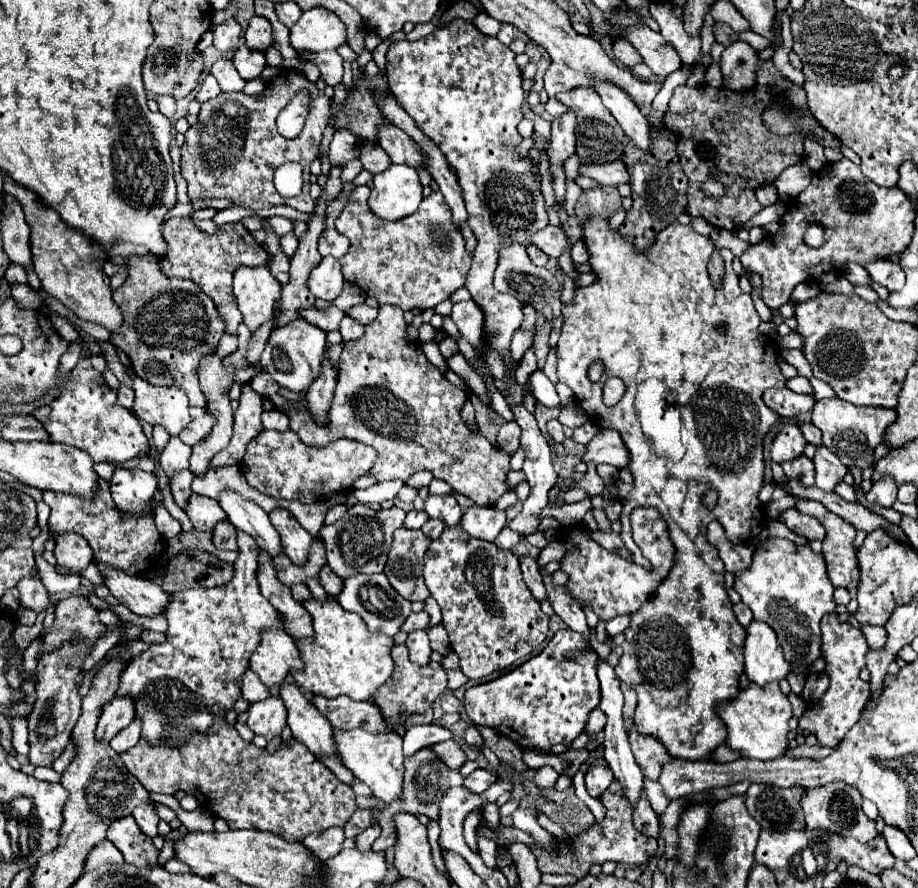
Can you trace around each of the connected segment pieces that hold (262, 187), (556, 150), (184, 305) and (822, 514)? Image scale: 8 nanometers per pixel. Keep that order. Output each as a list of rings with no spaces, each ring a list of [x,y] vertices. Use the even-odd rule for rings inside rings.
[[[283,72],[275,80],[269,80],[259,96],[223,92],[207,100],[201,106],[197,124],[185,132],[185,144],[181,146],[181,174],[187,180],[189,196],[205,200],[227,198],[249,210],[287,204],[297,212],[311,212],[313,198],[309,196],[309,166],[311,160],[319,156],[319,144],[329,122],[329,114],[329,98],[315,86],[315,82],[293,72]],[[299,88],[307,88],[311,92],[311,100],[317,104],[317,118],[309,118],[309,132],[301,132],[295,140],[285,140],[277,134],[275,118]],[[285,162],[299,162],[303,166],[303,192],[293,198],[281,198],[273,186],[273,174]]]
[[[565,112],[551,124],[551,142],[547,146],[549,170],[555,182],[555,200],[565,200],[565,160],[575,154],[575,118],[573,112]]]
[[[127,256],[127,270],[129,270],[127,280],[113,292],[113,302],[119,306],[123,314],[123,324],[119,332],[111,334],[111,344],[129,356],[133,372],[141,380],[153,386],[177,384],[187,392],[191,406],[203,406],[205,398],[197,382],[197,362],[201,360],[201,354],[215,352],[217,342],[225,332],[225,322],[221,320],[215,302],[195,282],[165,276],[159,270],[159,264],[147,258]]]
[[[797,498],[797,506],[795,506],[799,512],[803,514],[809,514],[813,518],[817,518],[823,528],[825,528],[825,538],[823,538],[823,556],[825,556],[825,562],[827,562],[827,572],[829,572],[829,578],[833,582],[835,588],[843,586],[849,590],[851,598],[855,598],[857,594],[857,584],[859,584],[859,566],[857,566],[857,550],[855,550],[855,528],[845,522],[843,518],[839,518],[837,514],[825,510],[825,506],[821,506],[819,502],[813,502],[813,500],[799,500]]]

